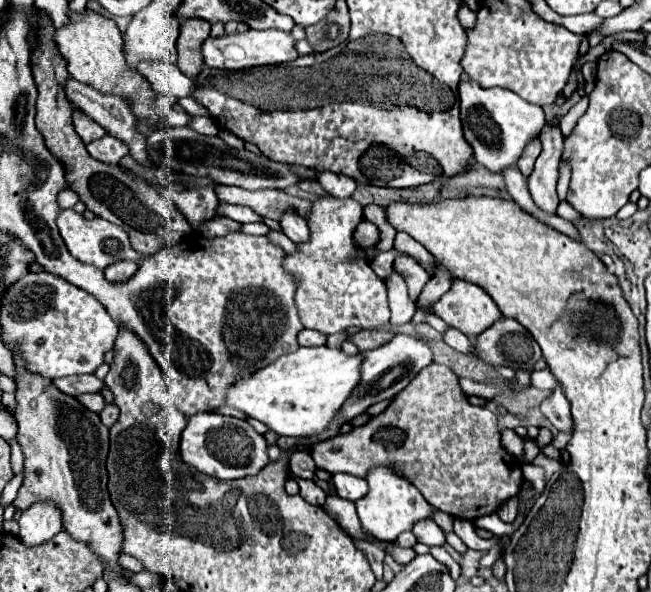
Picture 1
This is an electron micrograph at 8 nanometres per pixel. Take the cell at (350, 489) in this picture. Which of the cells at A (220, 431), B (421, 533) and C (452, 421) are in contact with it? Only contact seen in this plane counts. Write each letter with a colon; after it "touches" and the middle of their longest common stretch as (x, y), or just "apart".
A: apart
B: apart
C: touches (349, 473)

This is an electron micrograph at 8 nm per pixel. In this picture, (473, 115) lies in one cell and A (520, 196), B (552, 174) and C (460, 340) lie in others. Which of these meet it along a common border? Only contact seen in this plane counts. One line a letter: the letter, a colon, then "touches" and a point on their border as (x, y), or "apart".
A: touches (508, 167)
B: touches (540, 130)
C: apart

